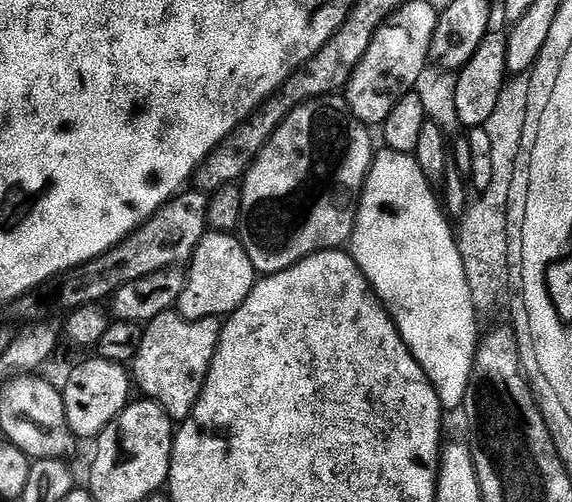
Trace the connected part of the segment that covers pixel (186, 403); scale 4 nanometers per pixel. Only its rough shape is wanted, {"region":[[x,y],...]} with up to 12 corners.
{"region":[[217,318],[145,323],[132,382],[175,424],[194,411]]}

